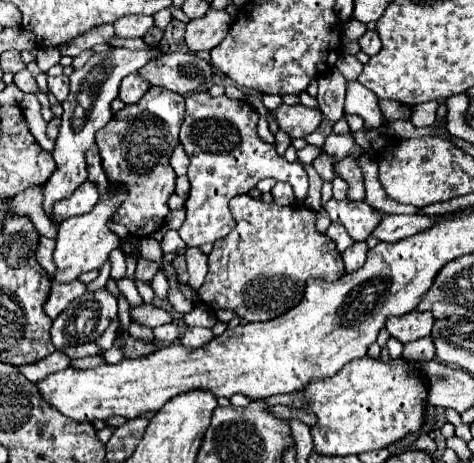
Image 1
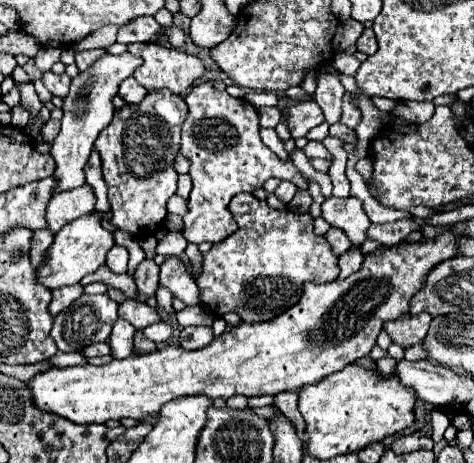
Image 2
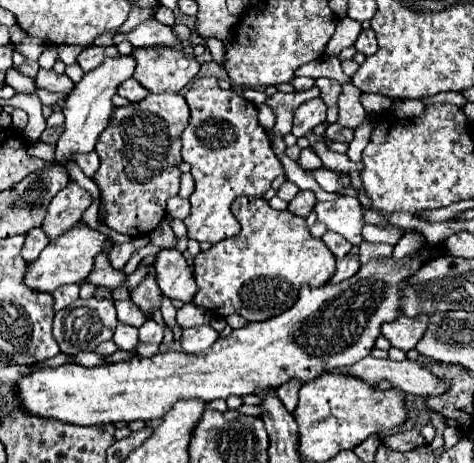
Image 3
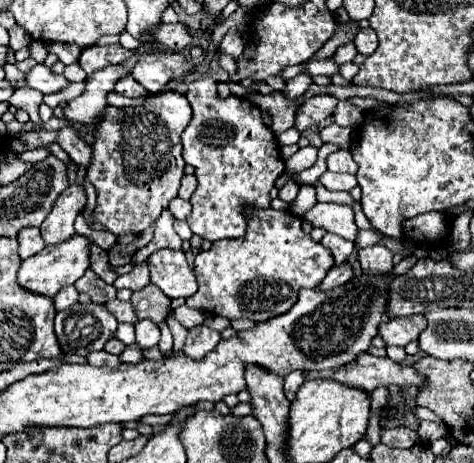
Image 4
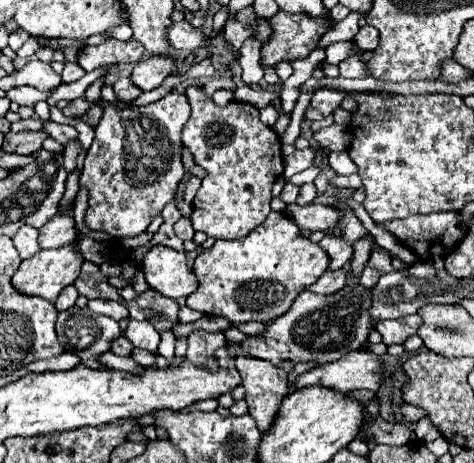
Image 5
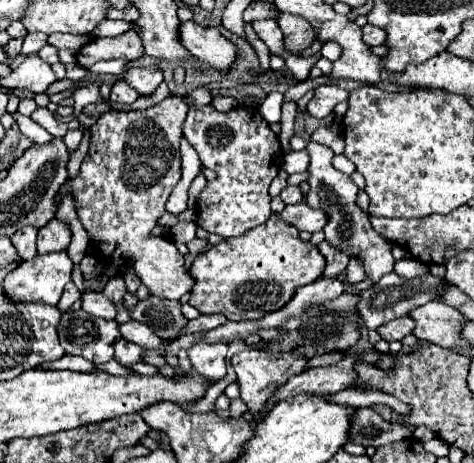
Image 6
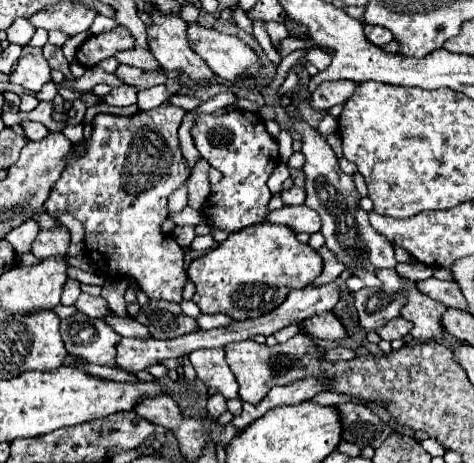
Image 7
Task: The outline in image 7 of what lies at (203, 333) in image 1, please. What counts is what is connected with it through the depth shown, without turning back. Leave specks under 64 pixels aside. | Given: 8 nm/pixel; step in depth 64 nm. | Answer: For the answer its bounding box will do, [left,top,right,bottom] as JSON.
[188,348,238,400]

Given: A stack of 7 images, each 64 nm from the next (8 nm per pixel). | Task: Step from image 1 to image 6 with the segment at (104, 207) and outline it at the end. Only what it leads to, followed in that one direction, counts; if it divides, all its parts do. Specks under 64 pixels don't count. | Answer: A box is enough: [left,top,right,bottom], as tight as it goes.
[4,252,72,306]

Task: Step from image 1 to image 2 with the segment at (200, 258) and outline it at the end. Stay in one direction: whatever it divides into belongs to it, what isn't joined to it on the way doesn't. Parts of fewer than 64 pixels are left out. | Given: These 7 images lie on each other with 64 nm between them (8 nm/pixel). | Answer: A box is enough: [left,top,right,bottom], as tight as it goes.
[186,244,202,276]

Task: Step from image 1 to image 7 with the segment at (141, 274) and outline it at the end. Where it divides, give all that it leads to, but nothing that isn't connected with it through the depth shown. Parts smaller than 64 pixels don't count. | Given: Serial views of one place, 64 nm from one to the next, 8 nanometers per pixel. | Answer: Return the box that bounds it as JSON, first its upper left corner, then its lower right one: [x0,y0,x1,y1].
[136,300,198,338]

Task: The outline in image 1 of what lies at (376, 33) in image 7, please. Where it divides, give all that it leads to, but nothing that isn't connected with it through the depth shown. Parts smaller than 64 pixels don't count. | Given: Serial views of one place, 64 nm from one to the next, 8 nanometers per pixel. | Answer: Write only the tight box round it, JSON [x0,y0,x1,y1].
[358,30,382,56]

